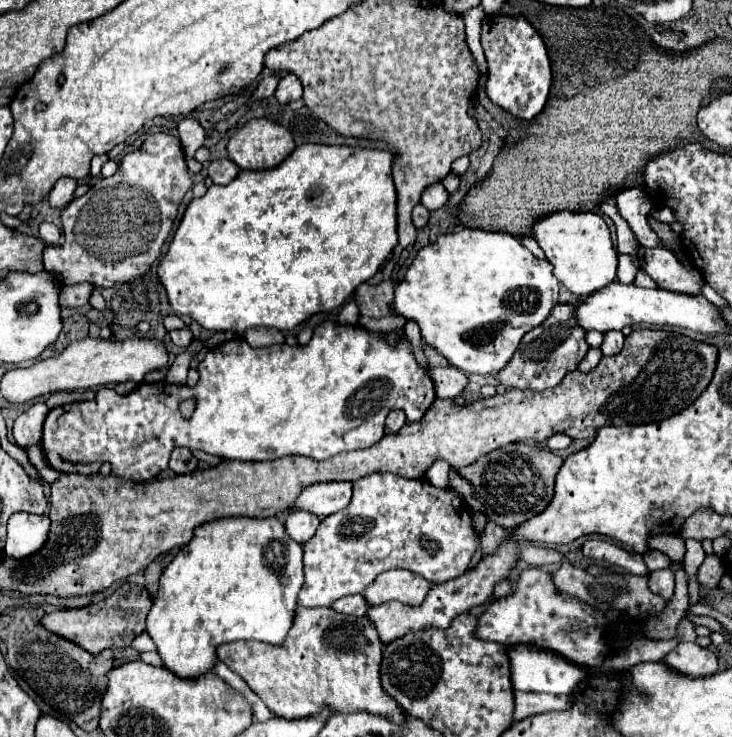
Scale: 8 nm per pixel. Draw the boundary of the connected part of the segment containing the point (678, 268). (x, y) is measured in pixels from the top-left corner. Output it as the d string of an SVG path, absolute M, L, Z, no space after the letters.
M638 247L638 259L642 263L642 269L656 281L660 289L674 291L674 293L700 293L700 285L704 283L702 275L696 269L684 269L680 259L662 247L646 248Z

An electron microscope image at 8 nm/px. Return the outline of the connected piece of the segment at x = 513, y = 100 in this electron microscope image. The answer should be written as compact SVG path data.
M496 15L496 17L484 17L482 47L488 61L486 93L490 101L504 107L514 117L534 119L546 105L552 85L550 59L542 37L522 17Z

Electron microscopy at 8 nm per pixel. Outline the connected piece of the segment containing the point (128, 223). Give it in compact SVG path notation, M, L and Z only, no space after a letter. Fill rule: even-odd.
M166 133L150 135L138 151L124 155L114 177L94 181L92 191L88 191L84 197L74 199L68 207L62 209L60 221L64 229L64 243L48 247L44 251L44 271L58 279L60 285L74 285L84 281L92 283L94 287L114 287L118 283L128 285L132 289L132 299L136 305L142 311L148 311L150 299L146 297L146 275L152 263L160 257L162 245L172 231L180 203L190 187L192 179L184 163L180 141ZM154 201L158 203L160 213L154 213Z

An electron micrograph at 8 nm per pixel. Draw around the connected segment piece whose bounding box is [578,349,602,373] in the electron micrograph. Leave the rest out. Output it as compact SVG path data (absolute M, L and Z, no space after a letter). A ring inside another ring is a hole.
M590 349L590 351L588 351L588 355L584 357L584 361L578 365L578 369L580 369L580 371L584 371L584 373L592 371L592 369L600 363L600 357L602 357L602 351L600 351L600 349Z

